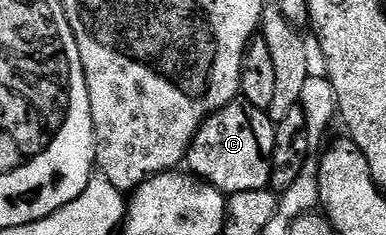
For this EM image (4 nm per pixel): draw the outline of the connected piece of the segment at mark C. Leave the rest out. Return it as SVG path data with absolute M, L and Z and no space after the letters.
M235 101L224 105L224 109L220 109L216 114L206 118L202 128L190 142L190 148L184 160L185 166L203 182L210 183L227 197L236 193L265 191L270 187L270 162L274 152L275 126L276 124L269 114L254 104Z

